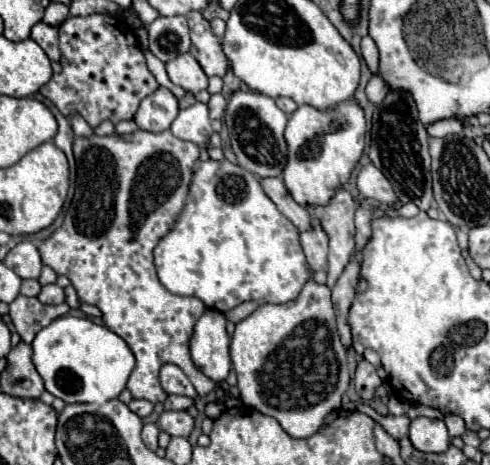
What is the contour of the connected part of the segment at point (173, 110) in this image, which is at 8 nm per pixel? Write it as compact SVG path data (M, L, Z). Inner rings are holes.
M159 86L151 96L147 96L137 114L135 122L141 130L147 132L165 132L179 112L179 100L163 86Z

